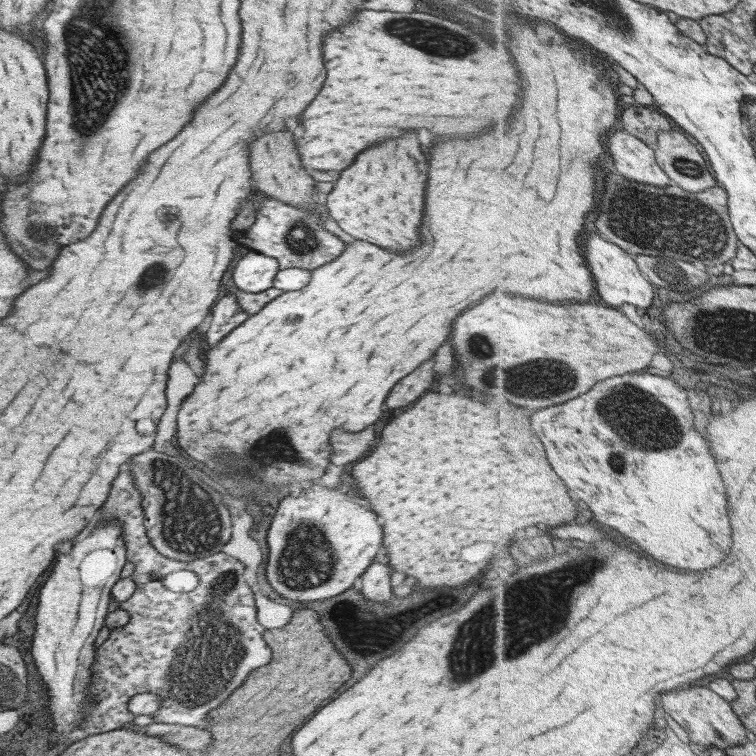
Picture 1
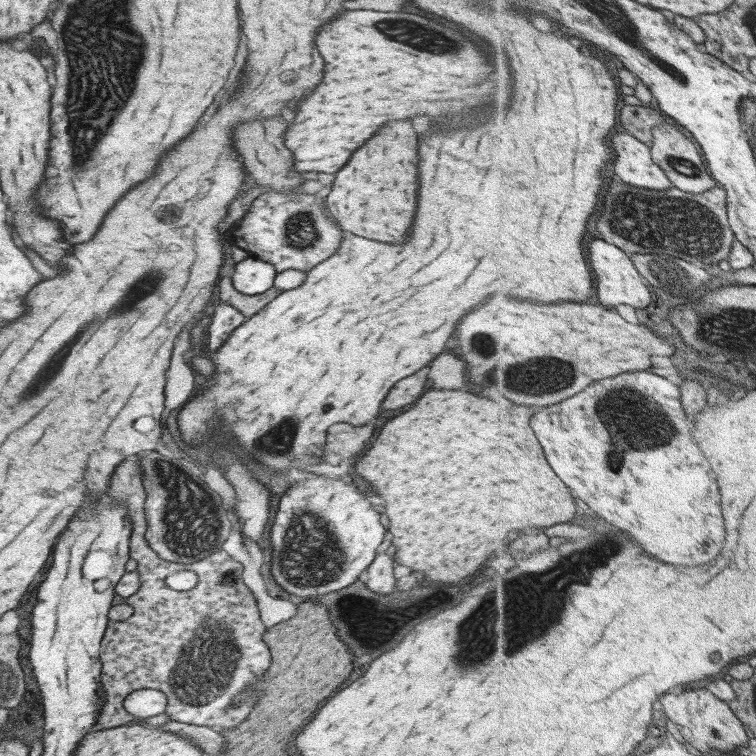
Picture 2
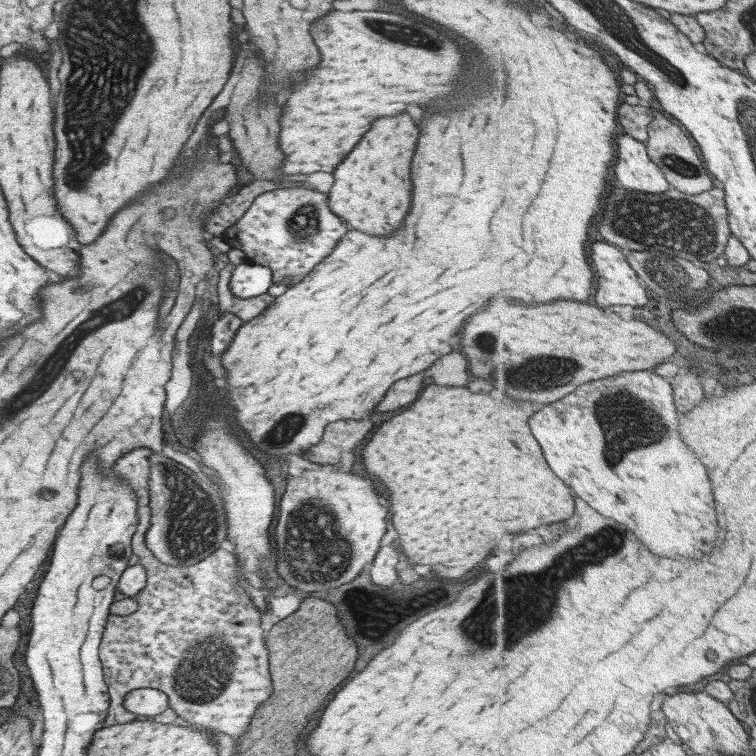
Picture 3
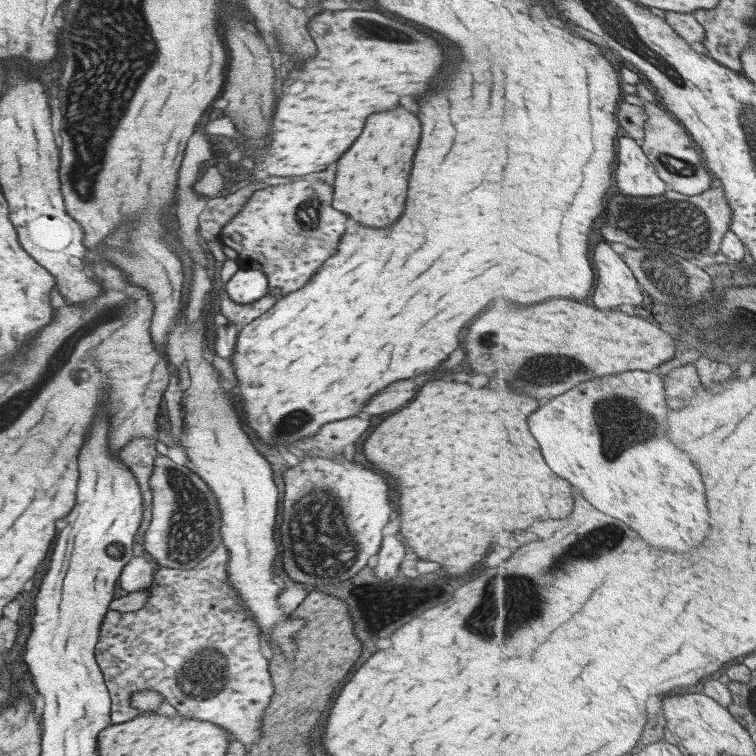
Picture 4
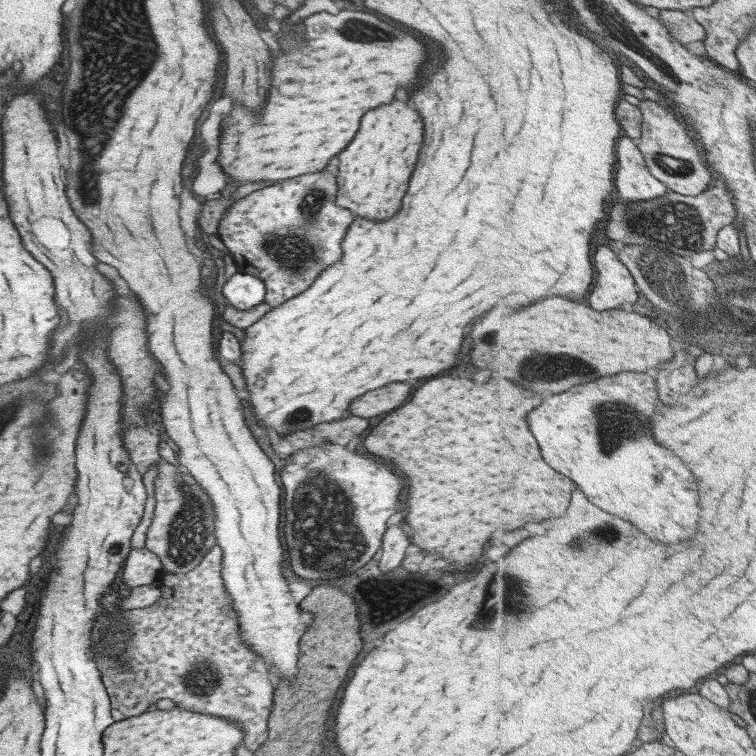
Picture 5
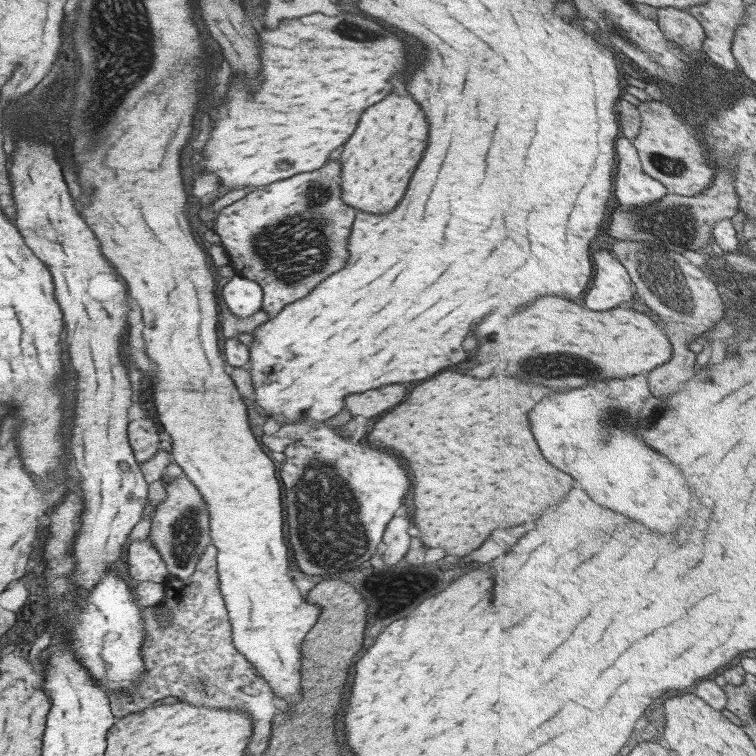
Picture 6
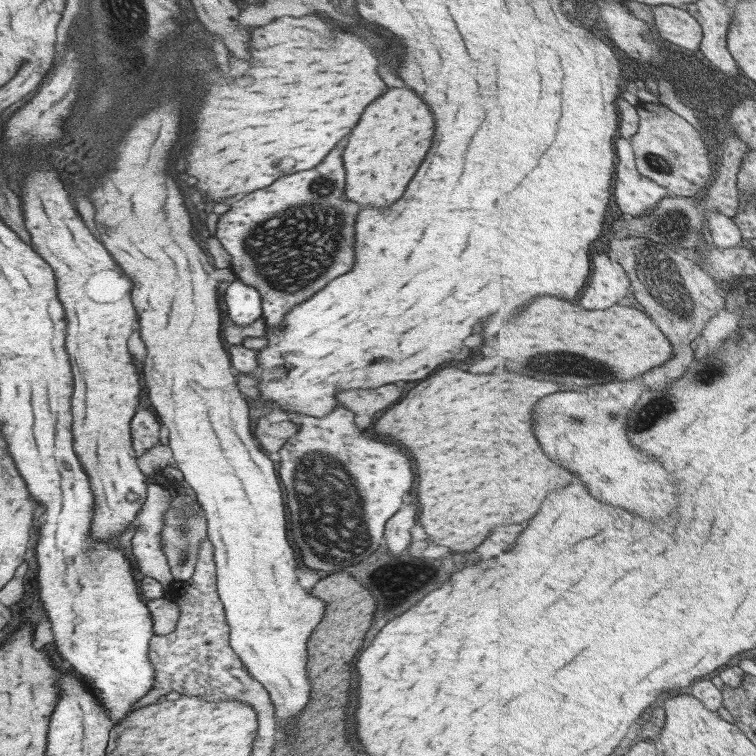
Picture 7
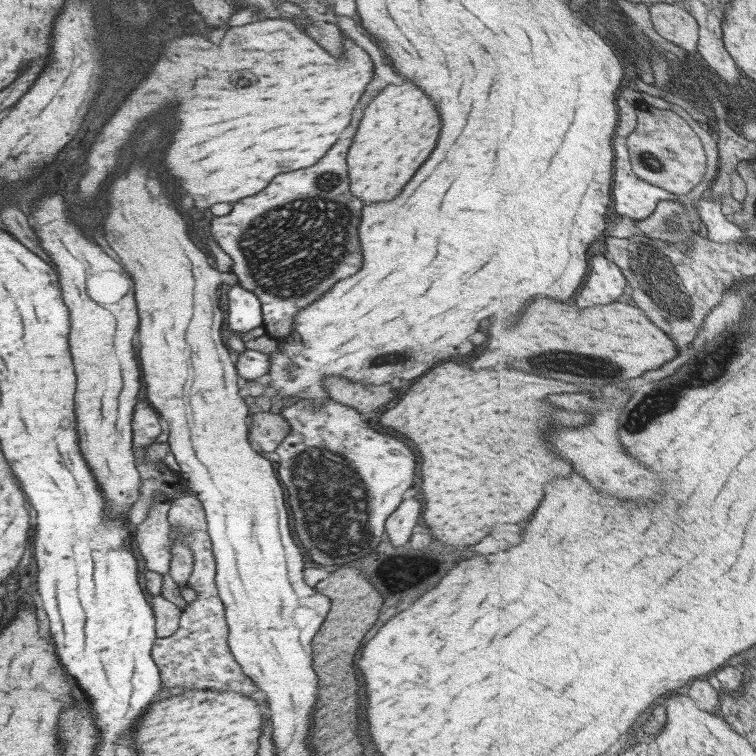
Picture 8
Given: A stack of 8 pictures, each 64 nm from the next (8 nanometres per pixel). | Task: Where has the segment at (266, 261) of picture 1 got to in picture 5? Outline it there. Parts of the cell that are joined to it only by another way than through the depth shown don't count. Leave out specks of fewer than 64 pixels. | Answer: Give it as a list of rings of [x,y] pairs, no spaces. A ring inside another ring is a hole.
[[[236,272],[226,279],[222,295],[235,310],[247,310],[264,300],[265,284],[257,276]]]

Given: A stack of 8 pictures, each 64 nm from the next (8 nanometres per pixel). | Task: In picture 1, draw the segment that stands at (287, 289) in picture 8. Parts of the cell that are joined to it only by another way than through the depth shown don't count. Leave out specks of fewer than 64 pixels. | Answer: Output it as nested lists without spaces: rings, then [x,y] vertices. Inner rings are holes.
[[[264,195],[256,197],[253,224],[247,230],[235,233],[235,240],[248,250],[275,259],[279,270],[301,268],[310,271],[335,259],[344,247],[339,238],[322,226],[317,213]]]

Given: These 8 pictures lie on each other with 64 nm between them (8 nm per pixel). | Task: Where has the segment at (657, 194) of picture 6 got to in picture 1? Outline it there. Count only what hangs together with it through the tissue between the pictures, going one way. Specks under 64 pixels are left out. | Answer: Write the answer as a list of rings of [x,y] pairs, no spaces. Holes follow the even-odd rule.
[[[618,128],[615,133],[608,136],[608,152],[614,160],[614,167],[625,178],[635,180],[641,184],[649,184],[659,187],[672,186],[671,177],[663,170],[663,167],[657,162],[655,147],[643,142],[637,136]]]

